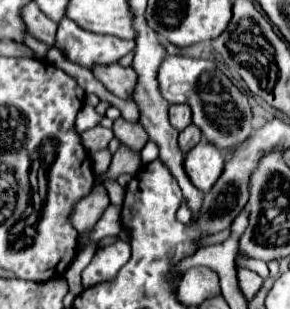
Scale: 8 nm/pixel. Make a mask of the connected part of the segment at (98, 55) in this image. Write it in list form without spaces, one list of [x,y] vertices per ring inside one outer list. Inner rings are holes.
[[[63,16],[53,46],[59,48],[67,60],[91,70],[97,64],[119,62],[119,58],[123,58],[135,48],[135,42],[87,32],[79,28],[71,18]]]

